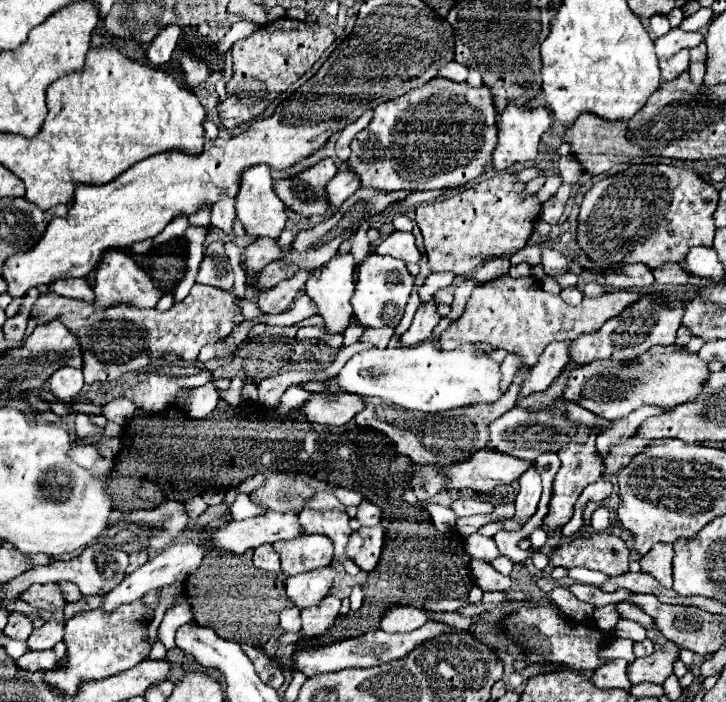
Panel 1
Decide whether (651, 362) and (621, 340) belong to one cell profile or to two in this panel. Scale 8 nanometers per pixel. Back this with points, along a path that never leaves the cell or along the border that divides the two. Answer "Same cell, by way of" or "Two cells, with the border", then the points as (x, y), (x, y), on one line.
Two cells, with the border (575, 366), (589, 365), (599, 360), (639, 360), (643, 354), (649, 352), (651, 348), (655, 348), (655, 346), (667, 348), (667, 346), (675, 345)

